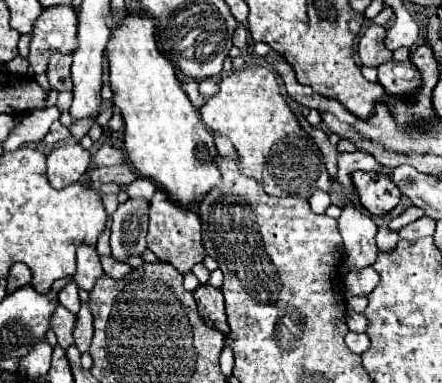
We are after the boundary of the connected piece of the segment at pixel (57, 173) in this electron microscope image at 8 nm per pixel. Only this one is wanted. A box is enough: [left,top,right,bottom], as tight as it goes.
[47,143,91,189]

